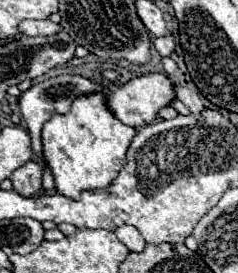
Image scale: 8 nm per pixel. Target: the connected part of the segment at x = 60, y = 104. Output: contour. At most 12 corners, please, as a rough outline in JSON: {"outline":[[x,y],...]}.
{"outline":[[58,75],[20,95],[32,149],[42,159],[42,125],[68,113],[74,99],[104,85],[82,75]]}

